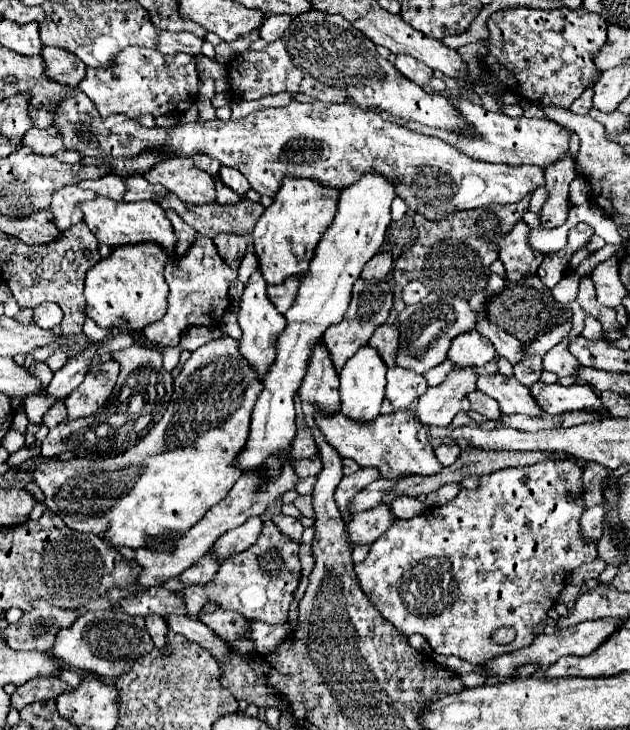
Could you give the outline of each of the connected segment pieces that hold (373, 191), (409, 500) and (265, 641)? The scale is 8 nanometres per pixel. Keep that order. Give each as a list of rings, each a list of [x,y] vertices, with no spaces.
[[[364,173],[354,185],[346,187],[340,193],[336,217],[316,247],[308,275],[300,285],[296,303],[284,313],[288,325],[278,337],[276,361],[262,377],[264,391],[256,399],[252,411],[250,437],[244,451],[236,459],[238,467],[242,467],[244,471],[268,467],[268,473],[278,473],[282,457],[286,455],[286,451],[290,451],[290,441],[296,433],[294,393],[298,391],[306,375],[310,349],[324,335],[328,325],[342,321],[350,303],[354,281],[360,277],[366,261],[370,261],[384,243],[384,235],[390,225],[390,205],[394,197],[394,183],[386,181],[386,177],[382,177],[380,173]]]
[[[396,497],[392,501],[392,511],[398,519],[410,519],[424,511],[424,505],[418,501],[418,497]]]
[[[252,621],[252,631],[248,633],[250,639],[254,639],[256,643],[256,651],[260,655],[272,653],[274,649],[278,649],[278,645],[282,645],[282,641],[288,637],[290,633],[290,625],[266,625],[262,621]]]

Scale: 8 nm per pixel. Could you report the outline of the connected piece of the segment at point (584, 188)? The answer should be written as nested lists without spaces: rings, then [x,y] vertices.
[[[572,181],[570,183],[570,193],[568,193],[568,197],[570,197],[570,203],[572,205],[582,205],[582,203],[586,203],[588,201],[588,191],[590,191],[590,187],[586,185],[586,181]]]

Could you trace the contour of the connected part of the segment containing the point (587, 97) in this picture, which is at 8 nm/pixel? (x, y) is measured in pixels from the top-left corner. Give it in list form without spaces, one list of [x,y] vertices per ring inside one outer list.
[[[588,85],[586,93],[582,93],[582,97],[578,97],[568,109],[576,115],[586,115],[592,109],[592,95],[594,95],[594,85]]]

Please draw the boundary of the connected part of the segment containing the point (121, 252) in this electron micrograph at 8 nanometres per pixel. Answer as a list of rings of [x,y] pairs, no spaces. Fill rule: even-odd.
[[[148,241],[112,249],[106,259],[100,259],[98,265],[86,273],[86,315],[104,329],[116,325],[128,327],[130,331],[142,331],[146,325],[158,321],[166,313],[168,285],[162,275],[166,257],[166,251],[158,243]],[[124,319],[128,323],[122,323]]]

